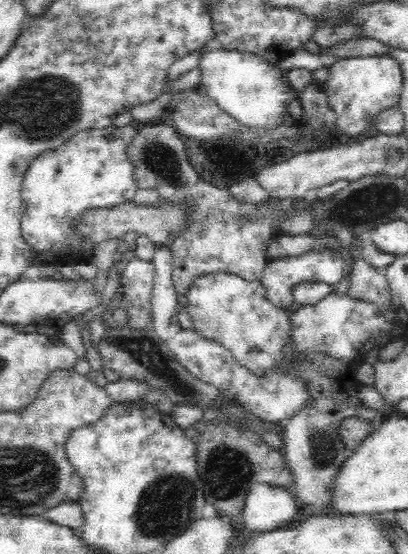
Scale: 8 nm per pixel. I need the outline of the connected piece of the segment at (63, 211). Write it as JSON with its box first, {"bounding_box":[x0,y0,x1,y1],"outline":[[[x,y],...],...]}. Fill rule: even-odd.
{"bounding_box":[21,126,138,260],"outline":[[[109,126],[89,129],[73,135],[65,145],[39,155],[23,177],[21,199],[23,213],[21,233],[29,248],[49,257],[71,256],[77,260],[83,249],[81,238],[75,236],[75,224],[84,211],[115,207],[131,202],[136,186],[134,167],[127,157],[126,147],[138,132],[133,126]]]}

